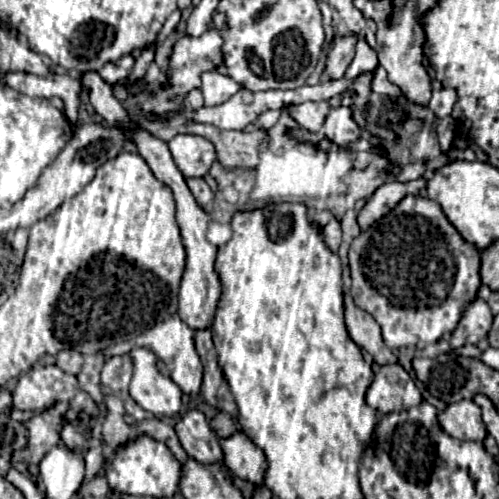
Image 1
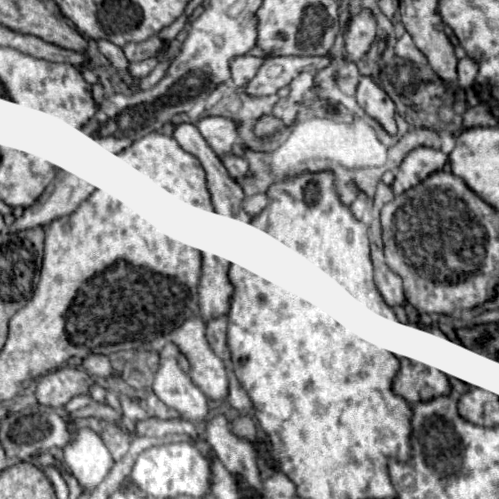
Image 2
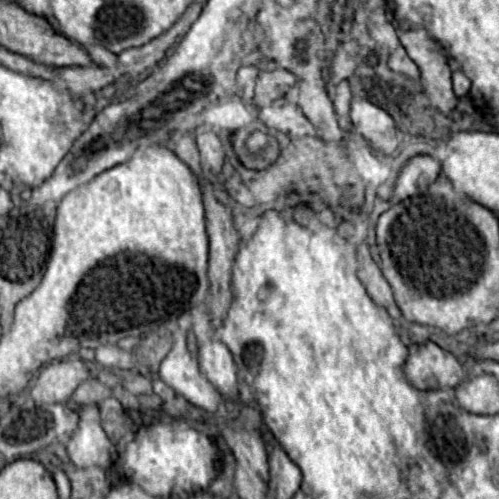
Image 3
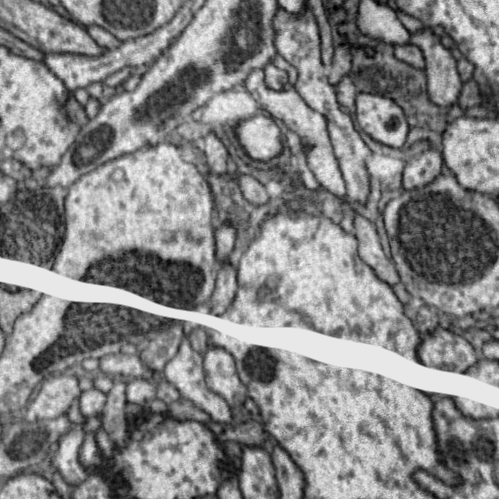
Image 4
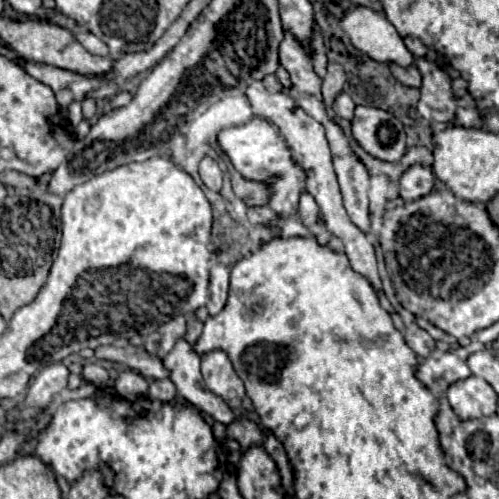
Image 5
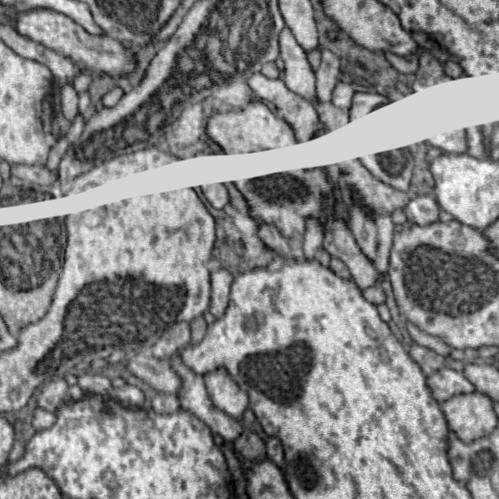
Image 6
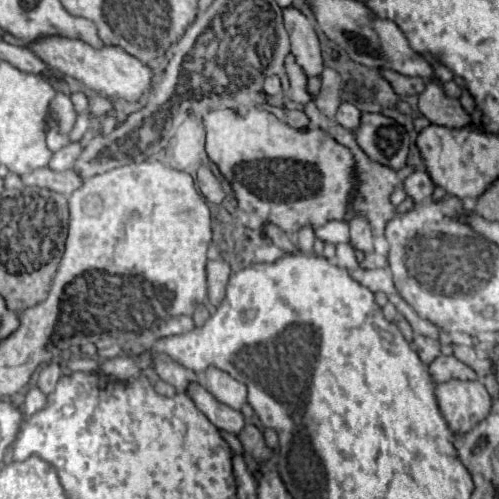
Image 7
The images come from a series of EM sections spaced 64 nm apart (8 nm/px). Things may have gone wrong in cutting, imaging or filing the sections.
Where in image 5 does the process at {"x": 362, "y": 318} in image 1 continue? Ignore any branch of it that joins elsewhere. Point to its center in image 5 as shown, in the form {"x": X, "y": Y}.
{"x": 308, "y": 141}

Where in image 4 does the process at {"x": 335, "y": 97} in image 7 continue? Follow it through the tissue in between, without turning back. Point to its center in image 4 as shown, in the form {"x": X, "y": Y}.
{"x": 342, "y": 64}

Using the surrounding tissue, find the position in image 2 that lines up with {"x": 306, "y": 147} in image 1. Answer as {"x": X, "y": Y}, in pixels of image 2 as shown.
{"x": 337, "y": 110}

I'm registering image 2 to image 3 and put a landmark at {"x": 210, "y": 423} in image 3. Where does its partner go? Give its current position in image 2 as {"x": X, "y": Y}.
{"x": 203, "y": 437}

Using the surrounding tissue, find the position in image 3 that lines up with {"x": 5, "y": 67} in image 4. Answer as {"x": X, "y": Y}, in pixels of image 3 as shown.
{"x": 0, "y": 79}

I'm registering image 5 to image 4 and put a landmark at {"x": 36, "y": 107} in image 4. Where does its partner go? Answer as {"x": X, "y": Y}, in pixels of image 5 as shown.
{"x": 29, "y": 119}

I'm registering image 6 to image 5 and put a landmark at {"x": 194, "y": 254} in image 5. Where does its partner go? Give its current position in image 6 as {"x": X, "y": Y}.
{"x": 196, "y": 262}

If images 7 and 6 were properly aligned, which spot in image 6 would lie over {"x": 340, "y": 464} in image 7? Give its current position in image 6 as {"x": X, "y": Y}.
{"x": 341, "y": 467}

